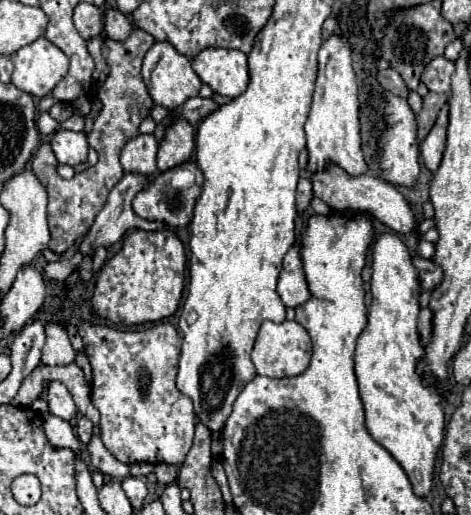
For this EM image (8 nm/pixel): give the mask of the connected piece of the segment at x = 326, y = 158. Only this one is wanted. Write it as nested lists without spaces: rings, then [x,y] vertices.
[[[333,33],[327,41],[323,41],[319,49],[319,75],[315,83],[315,93],[313,93],[313,105],[311,113],[305,125],[307,133],[307,149],[309,149],[309,165],[307,169],[315,173],[319,167],[325,163],[337,163],[341,165],[349,175],[361,175],[367,171],[367,163],[363,159],[361,151],[361,127],[359,127],[359,85],[355,71],[351,67],[351,45],[345,35]]]

